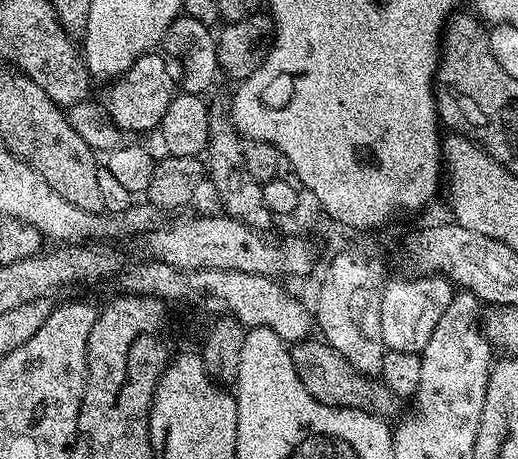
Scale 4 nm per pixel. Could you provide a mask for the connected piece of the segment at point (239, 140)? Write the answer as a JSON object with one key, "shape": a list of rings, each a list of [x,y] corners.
{"shape":[[[217,106],[211,108],[211,121],[209,122],[209,142],[205,153],[205,168],[209,173],[209,182],[219,191],[219,200],[223,203],[222,211],[226,215],[243,221],[248,228],[267,230],[273,223],[270,210],[265,206],[263,185],[258,184],[245,170],[244,137],[240,136],[230,115]]]}

